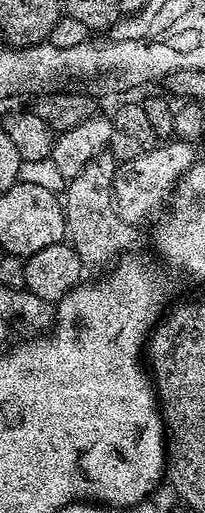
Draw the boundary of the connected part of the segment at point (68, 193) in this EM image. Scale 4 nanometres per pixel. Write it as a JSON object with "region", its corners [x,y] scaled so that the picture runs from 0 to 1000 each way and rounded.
{"region":[[[512,288],[380,343],[327,357],[302,378],[312,405],[312,439],[322,464],[376,487],[405,517],[507,519],[561,513],[600,487],[644,487],[663,480],[668,442],[615,437],[595,421],[576,421],[576,398],[556,382],[556,343],[576,312],[546,302],[541,290]]]}

